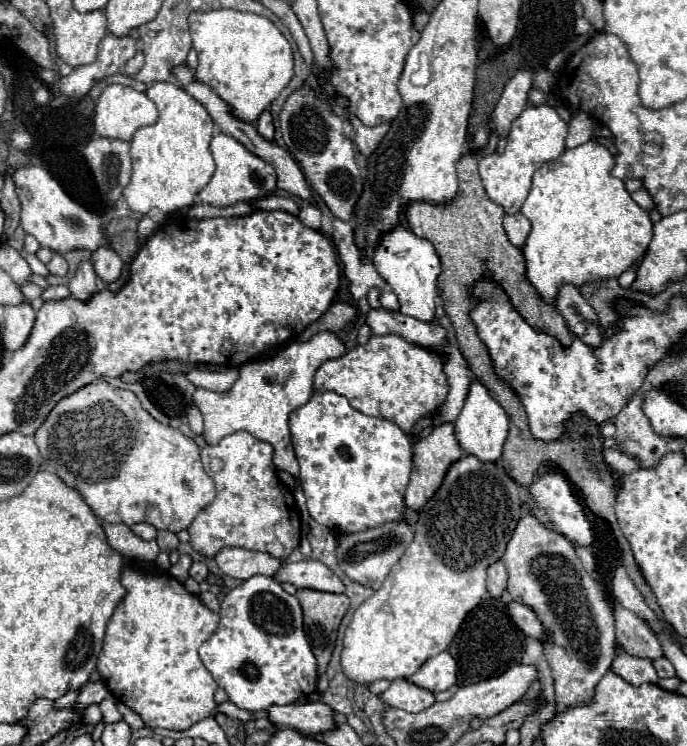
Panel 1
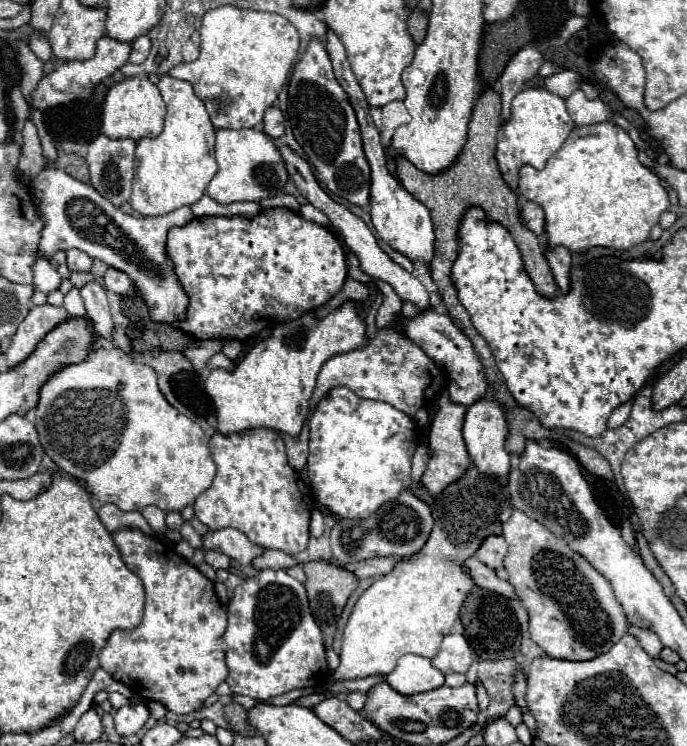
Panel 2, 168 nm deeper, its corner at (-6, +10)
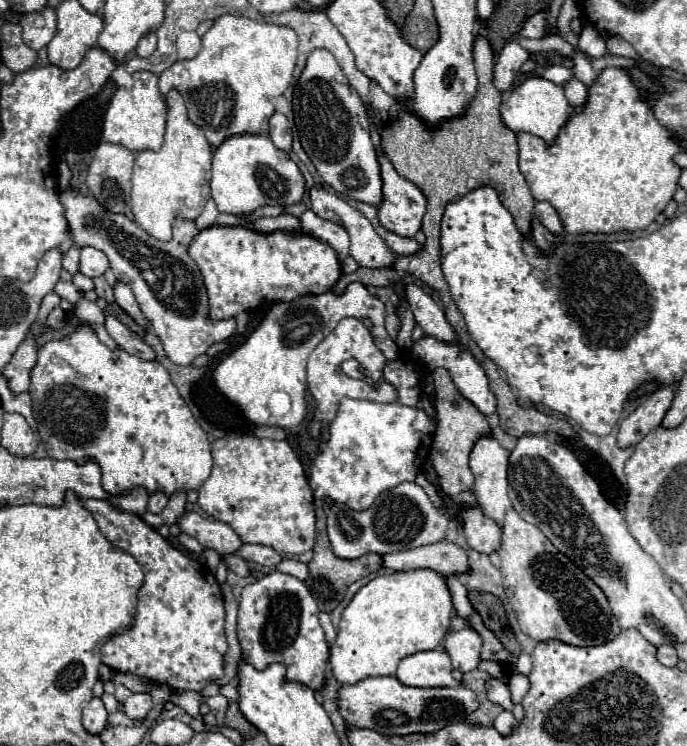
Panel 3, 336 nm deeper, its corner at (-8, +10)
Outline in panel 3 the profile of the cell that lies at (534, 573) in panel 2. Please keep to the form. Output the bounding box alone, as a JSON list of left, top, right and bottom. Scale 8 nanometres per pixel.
[497,508,621,646]

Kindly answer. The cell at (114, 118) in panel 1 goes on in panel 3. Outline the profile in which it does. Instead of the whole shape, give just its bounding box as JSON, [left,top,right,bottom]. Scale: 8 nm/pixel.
[101,72,167,152]

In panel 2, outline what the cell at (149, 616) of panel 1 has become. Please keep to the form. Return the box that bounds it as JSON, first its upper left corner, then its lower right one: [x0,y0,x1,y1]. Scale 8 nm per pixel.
[99,530,227,716]

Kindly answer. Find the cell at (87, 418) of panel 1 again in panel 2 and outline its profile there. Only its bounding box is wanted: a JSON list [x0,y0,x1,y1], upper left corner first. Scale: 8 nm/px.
[35,348,215,512]

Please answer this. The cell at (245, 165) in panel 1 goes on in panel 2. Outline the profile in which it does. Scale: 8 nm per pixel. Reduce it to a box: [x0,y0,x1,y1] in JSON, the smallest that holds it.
[207,128,289,202]

